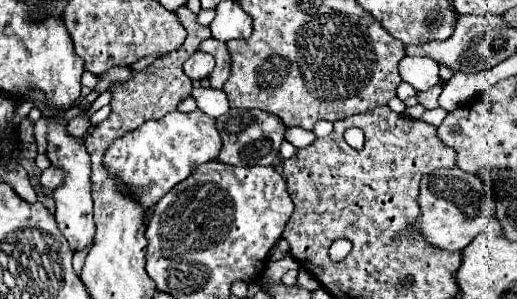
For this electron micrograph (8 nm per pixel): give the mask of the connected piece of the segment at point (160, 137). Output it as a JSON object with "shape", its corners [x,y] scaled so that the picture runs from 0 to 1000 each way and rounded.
{"shape":[[[373,368],[373,375],[327,375],[308,401],[288,401],[280,415],[273,415],[265,435],[238,448],[234,462],[226,462],[199,515],[199,555],[211,575],[211,589],[230,602],[230,629],[242,635],[246,649],[257,649],[257,662],[265,662],[265,676],[273,676],[273,689],[280,689],[284,702],[300,689],[304,669],[311,669],[338,615],[346,615],[350,602],[358,602],[385,548],[416,535],[420,515],[427,502],[427,455],[416,428],[416,395],[400,388],[389,368]]]}

